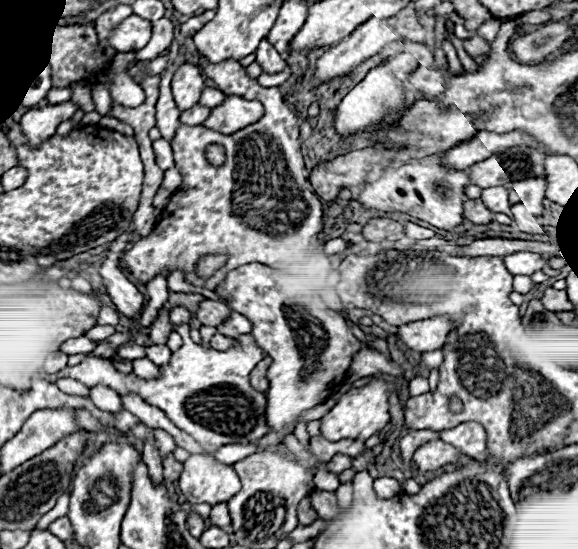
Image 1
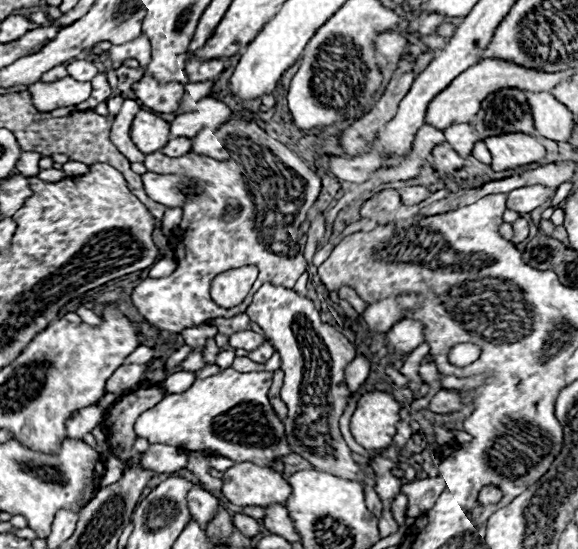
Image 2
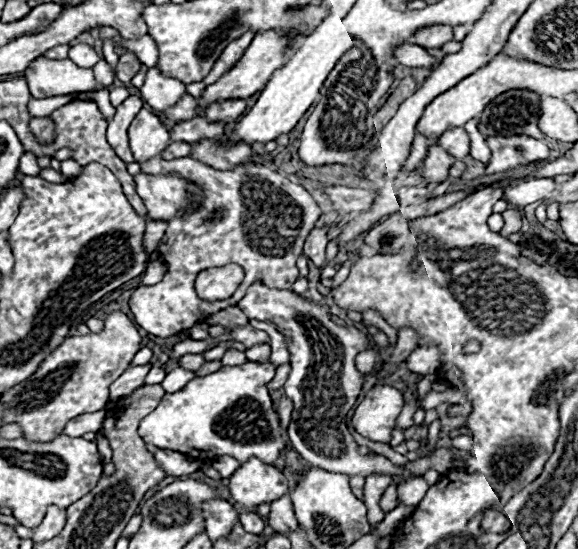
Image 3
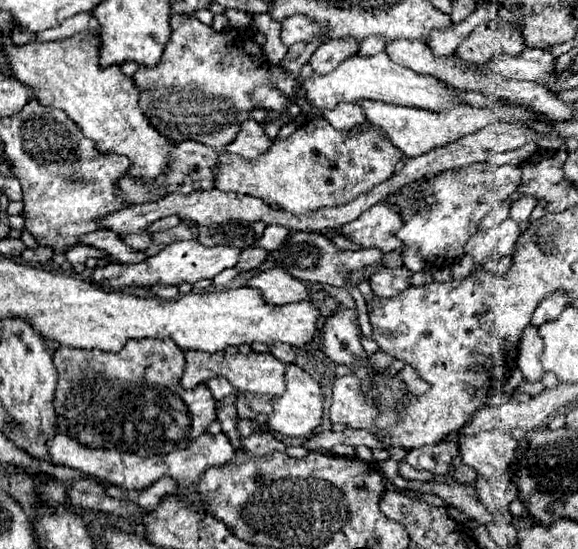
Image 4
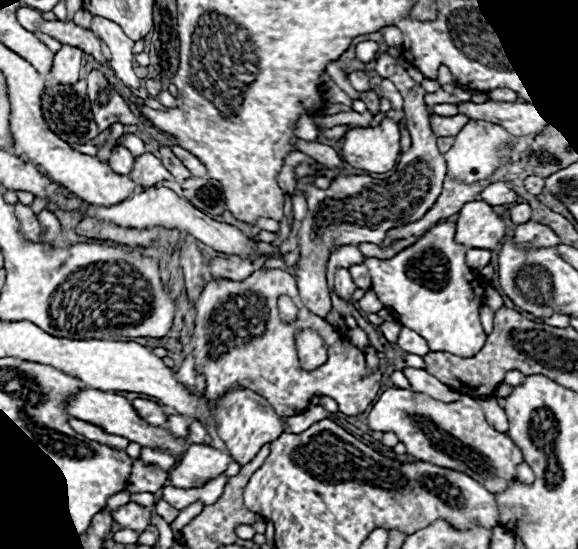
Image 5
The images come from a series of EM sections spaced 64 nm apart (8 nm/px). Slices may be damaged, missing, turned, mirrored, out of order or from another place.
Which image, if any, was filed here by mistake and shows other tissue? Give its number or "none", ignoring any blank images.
4

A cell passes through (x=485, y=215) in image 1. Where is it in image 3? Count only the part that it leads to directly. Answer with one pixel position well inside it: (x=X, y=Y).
(x=436, y=168)

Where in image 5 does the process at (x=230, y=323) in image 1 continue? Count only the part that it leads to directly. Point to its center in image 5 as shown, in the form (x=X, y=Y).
(x=360, y=274)

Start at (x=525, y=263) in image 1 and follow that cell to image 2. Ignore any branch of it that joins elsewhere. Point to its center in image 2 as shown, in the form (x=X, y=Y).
(x=525, y=200)

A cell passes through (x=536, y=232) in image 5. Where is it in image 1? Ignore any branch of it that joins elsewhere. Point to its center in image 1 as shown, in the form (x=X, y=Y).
(x=151, y=457)

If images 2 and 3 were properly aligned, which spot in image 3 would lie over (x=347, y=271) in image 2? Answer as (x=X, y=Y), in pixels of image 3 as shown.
(x=364, y=293)

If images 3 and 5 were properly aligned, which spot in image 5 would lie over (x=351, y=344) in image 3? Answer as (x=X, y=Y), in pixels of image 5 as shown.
(x=314, y=195)

